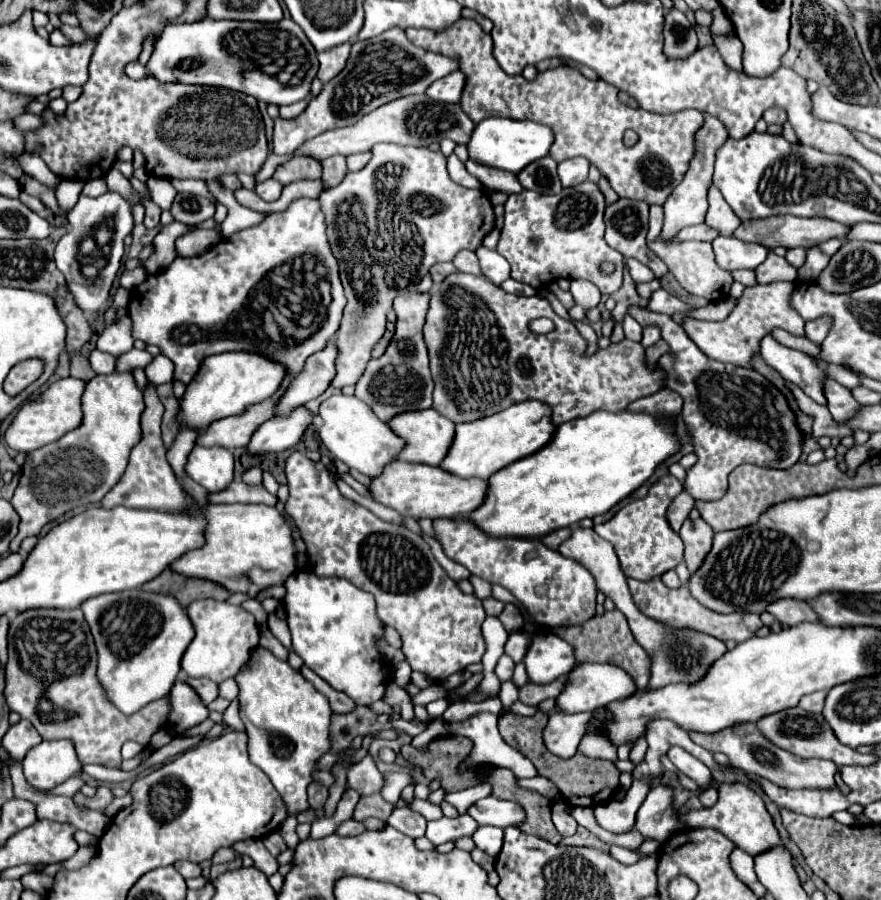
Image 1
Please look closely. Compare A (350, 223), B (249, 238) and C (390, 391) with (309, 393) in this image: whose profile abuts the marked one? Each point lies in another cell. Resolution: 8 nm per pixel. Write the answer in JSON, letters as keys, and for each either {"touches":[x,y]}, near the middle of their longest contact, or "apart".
{"A":{"touches":[334,361]},"B":{"touches":[314,353]},"C":"apart"}

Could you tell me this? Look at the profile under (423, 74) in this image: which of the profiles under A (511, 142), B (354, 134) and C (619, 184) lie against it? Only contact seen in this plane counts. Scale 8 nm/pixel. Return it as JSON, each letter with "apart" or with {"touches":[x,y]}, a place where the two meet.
{"A":"apart","B":{"touches":[357,120]},"C":{"touches":[431,51]}}

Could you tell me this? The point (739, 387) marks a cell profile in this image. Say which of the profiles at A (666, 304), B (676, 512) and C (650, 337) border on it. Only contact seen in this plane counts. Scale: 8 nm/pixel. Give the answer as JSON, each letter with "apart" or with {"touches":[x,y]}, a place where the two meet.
{"A":{"touches":[658,311]},"B":{"touches":[690,494]},"C":{"touches":[657,329]}}

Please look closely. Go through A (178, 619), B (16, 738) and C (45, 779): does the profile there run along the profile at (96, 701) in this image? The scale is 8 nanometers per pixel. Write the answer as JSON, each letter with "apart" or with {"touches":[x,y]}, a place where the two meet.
{"A":{"touches":[100,683]},"B":{"touches":[34,727]},"C":{"touches":[72,744]}}

